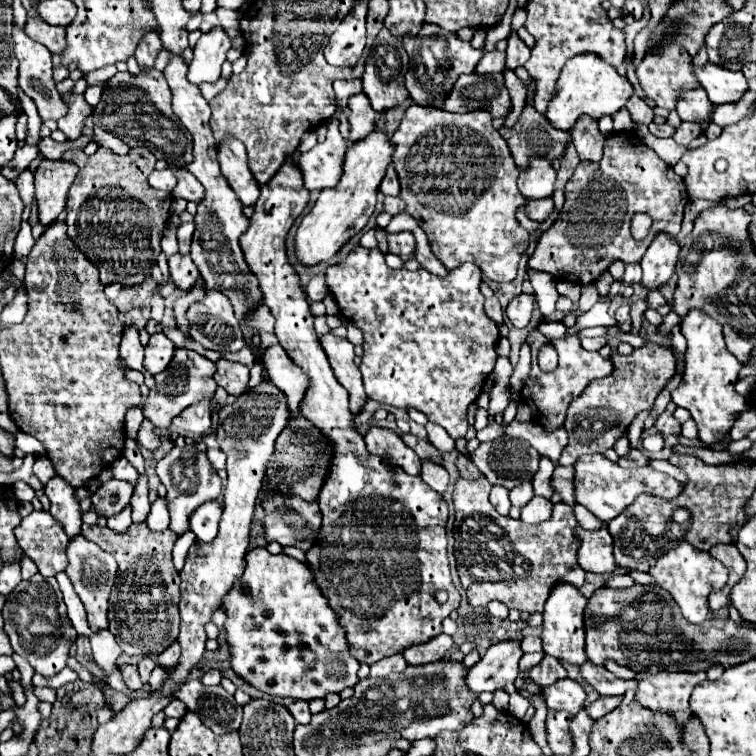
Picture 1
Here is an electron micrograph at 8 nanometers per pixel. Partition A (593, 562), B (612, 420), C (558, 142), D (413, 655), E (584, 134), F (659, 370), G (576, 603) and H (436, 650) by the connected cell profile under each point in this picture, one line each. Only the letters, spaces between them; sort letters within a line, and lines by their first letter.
A
B F
C
D H
E
G

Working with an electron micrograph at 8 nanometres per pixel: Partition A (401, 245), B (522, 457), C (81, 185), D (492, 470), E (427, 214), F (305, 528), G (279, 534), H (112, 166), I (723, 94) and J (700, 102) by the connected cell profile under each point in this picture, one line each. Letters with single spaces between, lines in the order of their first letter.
A
B D
C H
E
F G
I
J

